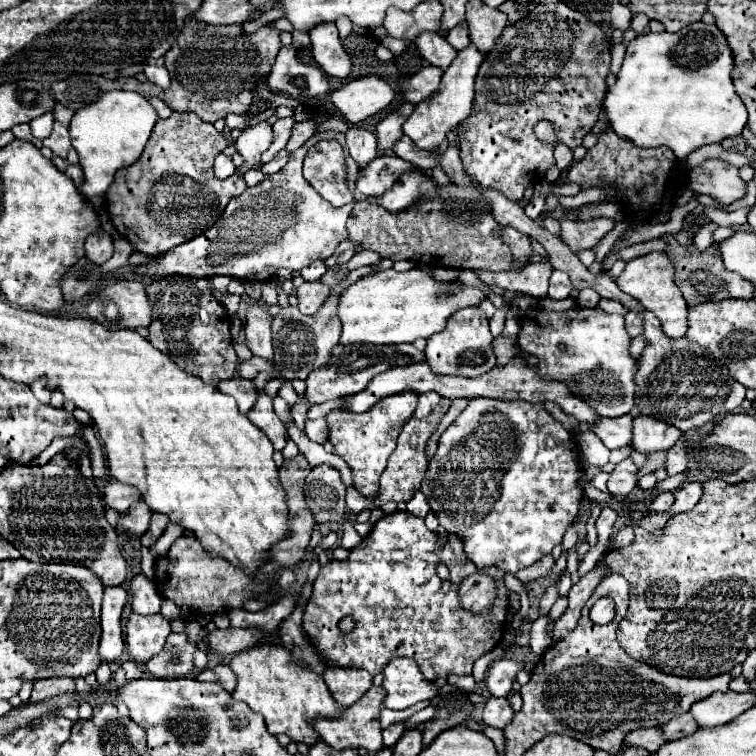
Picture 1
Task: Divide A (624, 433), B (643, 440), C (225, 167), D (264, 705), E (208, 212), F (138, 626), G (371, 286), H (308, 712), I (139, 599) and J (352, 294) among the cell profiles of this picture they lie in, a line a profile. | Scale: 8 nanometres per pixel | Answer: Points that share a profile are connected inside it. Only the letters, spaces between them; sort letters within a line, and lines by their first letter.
A
B
C
D H
E
F
G J
I

